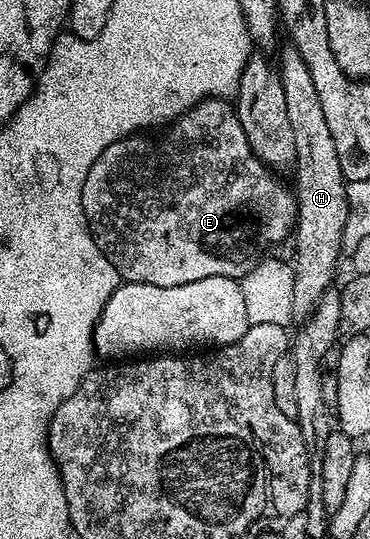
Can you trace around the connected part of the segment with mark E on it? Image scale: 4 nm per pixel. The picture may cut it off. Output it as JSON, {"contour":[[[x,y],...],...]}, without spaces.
{"contour":[[[203,99],[195,103],[188,111],[179,116],[165,129],[161,135],[151,139],[151,134],[137,133],[127,139],[114,141],[114,145],[106,145],[102,149],[102,157],[90,165],[90,173],[86,173],[86,185],[82,185],[82,209],[86,213],[88,232],[94,237],[98,249],[112,262],[114,269],[126,283],[142,285],[158,285],[173,287],[186,285],[190,281],[202,281],[206,277],[230,277],[241,280],[260,264],[260,260],[269,254],[275,243],[293,234],[296,226],[296,197],[291,186],[288,187],[279,179],[277,172],[264,164],[250,149],[250,141],[246,141],[246,133],[242,133],[242,125],[236,116],[235,106],[227,99]]]}

